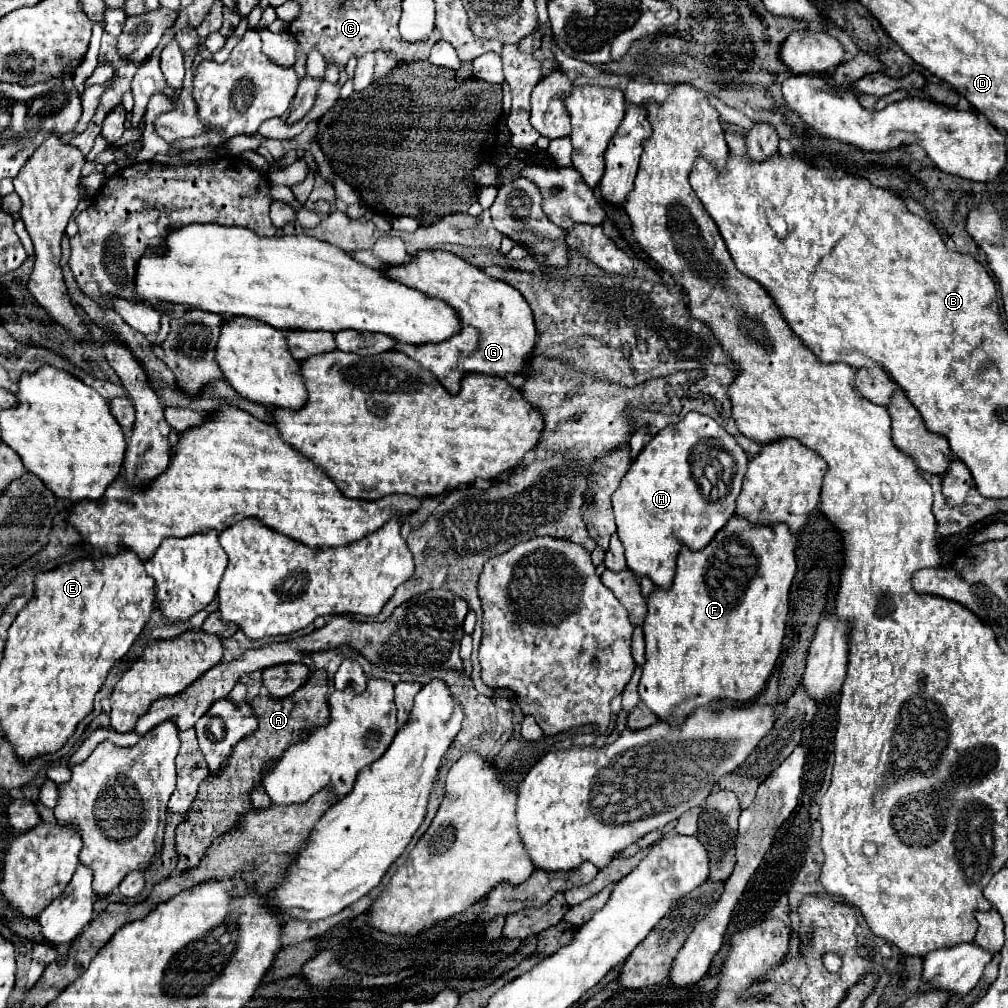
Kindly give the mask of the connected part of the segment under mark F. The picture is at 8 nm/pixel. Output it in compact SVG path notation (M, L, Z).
M732 515L728 525L724 525L724 529L720 529L720 533L716 533L716 537L704 549L694 551L694 549L688 549L682 545L682 549L678 553L678 569L676 569L672 587L670 589L654 587L646 599L648 615L642 625L644 639L646 639L646 663L644 663L644 671L640 677L638 693L640 693L640 699L650 707L650 711L654 711L664 721L676 723L676 721L682 721L696 707L706 705L712 699L738 699L738 701L754 699L764 689L764 685L766 685L768 677L772 675L774 665L780 657L780 651L782 651L782 637L784 637L784 629L786 629L784 623L786 623L786 615L788 615L788 591L790 591L794 575L796 575L796 539L786 525L758 525L758 523L746 521L740 515Z

